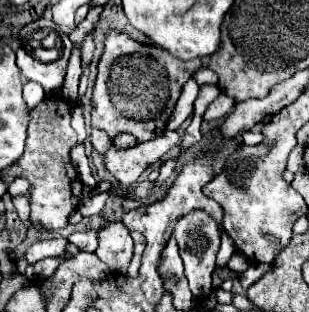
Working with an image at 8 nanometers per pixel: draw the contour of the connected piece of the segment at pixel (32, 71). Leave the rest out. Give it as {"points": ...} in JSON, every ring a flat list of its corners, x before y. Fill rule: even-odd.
{"points":[[64,40,64,46,60,48,58,58,52,62,42,62,36,56,28,54,24,48,18,48,16,50,18,68,26,80,34,80,34,82,42,84,42,88,46,92,50,92,54,88,60,88,64,82,68,58,70,58,70,48,72,48,72,44,68,40]]}

